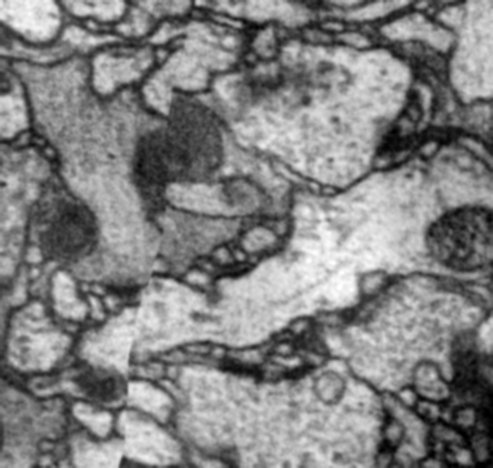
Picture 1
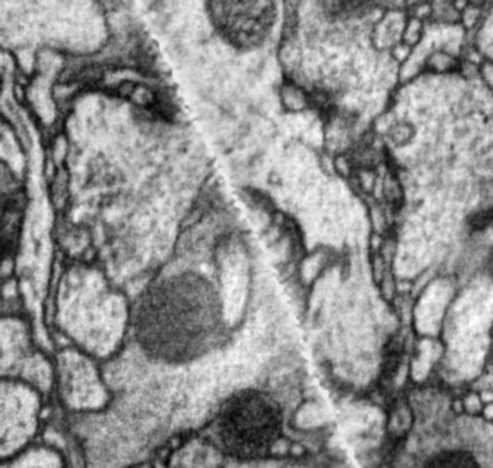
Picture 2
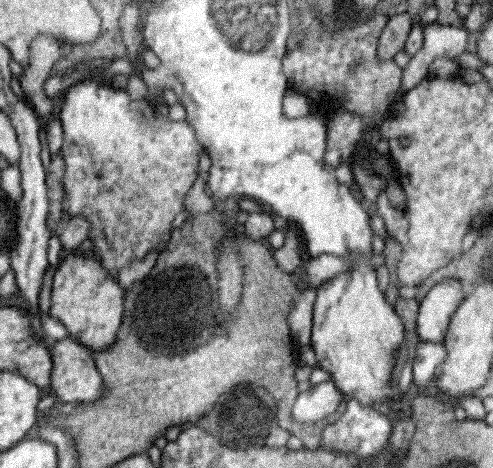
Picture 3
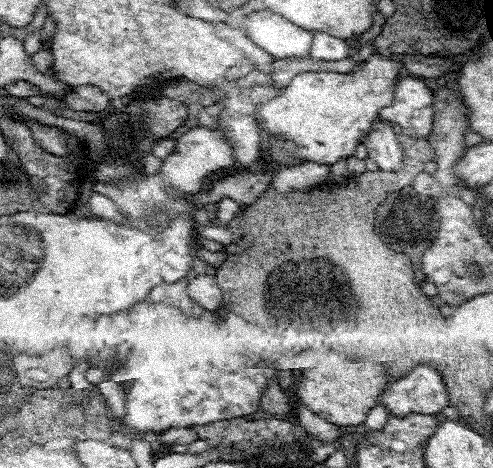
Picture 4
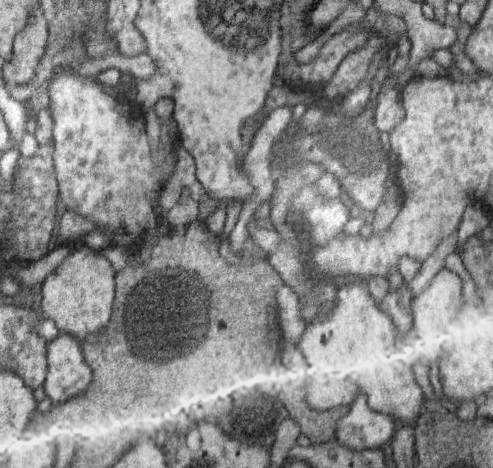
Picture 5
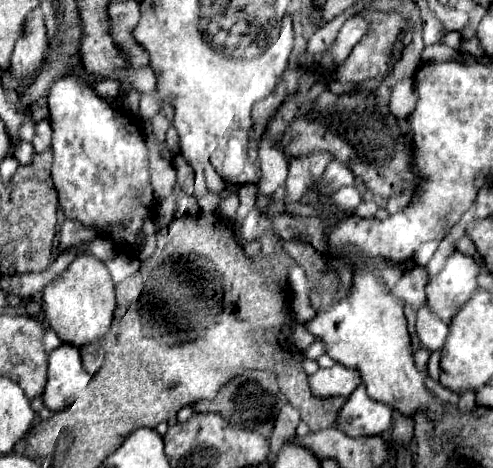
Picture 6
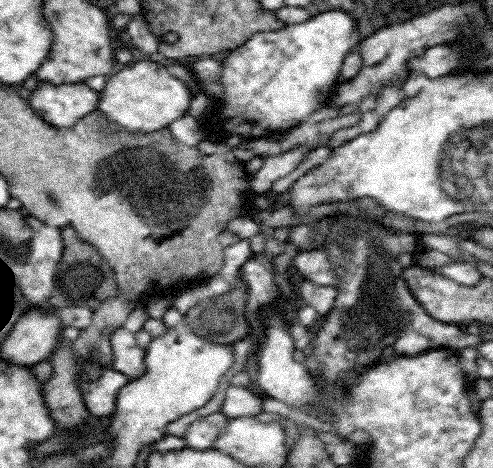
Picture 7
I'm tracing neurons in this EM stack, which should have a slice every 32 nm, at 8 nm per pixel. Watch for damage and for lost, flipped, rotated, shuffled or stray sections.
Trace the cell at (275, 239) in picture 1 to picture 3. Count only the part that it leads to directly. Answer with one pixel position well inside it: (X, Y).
(260, 226)

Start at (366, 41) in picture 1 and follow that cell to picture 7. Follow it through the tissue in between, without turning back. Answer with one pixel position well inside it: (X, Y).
(291, 15)

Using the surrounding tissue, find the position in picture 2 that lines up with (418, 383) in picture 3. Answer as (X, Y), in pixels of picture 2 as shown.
(415, 376)

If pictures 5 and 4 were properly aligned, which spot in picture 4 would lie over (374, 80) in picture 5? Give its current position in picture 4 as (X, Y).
(59, 116)

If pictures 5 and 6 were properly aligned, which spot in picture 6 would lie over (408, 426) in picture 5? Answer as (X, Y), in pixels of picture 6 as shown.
(408, 415)

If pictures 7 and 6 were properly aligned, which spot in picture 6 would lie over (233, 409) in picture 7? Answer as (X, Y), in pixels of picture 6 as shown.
(419, 292)

